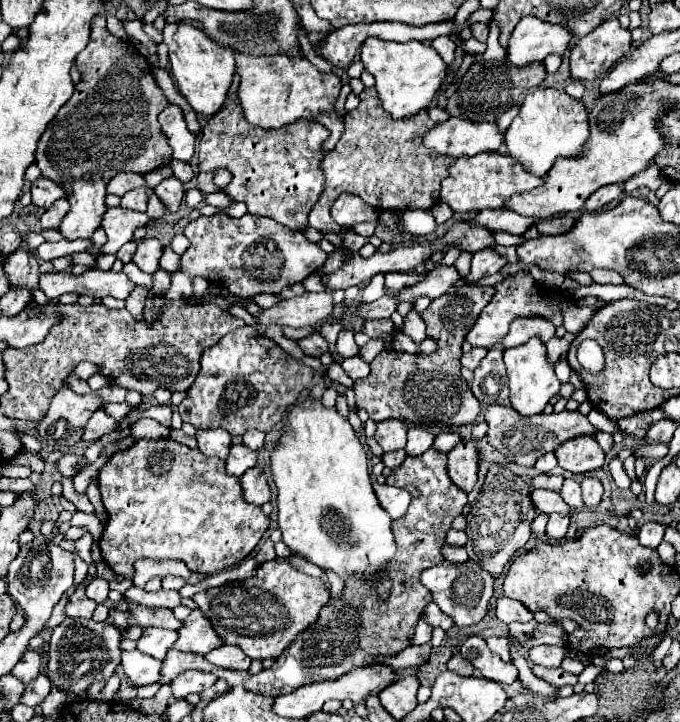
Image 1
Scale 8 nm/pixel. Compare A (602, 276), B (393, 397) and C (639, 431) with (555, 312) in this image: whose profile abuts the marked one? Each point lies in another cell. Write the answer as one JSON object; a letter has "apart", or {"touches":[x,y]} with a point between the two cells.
{"A":"apart","B":{"touches":[479,313]},"C":"apart"}

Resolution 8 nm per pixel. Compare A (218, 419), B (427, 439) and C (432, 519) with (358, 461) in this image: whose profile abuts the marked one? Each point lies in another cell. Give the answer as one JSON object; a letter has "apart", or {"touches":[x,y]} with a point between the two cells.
{"A":{"touches":[295,403]},"B":"apart","C":{"touches":[396,546]}}

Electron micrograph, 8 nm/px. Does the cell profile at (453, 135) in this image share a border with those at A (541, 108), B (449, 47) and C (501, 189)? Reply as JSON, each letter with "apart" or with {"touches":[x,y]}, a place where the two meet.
{"A":{"touches":[504,142]},"B":"apart","C":{"touches":[478,154]}}

